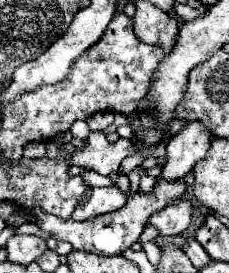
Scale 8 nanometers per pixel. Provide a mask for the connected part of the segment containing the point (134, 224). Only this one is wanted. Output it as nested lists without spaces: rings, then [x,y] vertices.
[[[163,179],[157,181],[155,191],[151,195],[141,195],[141,193],[133,193],[127,203],[123,205],[123,209],[117,209],[115,213],[105,213],[103,217],[95,217],[91,221],[73,221],[73,219],[59,219],[53,215],[43,213],[41,209],[27,209],[27,217],[31,221],[35,221],[41,229],[47,229],[53,237],[61,239],[61,241],[69,241],[73,245],[73,249],[77,251],[87,251],[87,253],[95,253],[95,255],[105,255],[105,257],[113,257],[113,255],[121,255],[125,249],[129,249],[135,241],[139,241],[139,235],[143,233],[143,229],[147,227],[149,217],[163,209],[165,205],[169,205],[171,201],[183,197],[187,191],[185,181],[173,181],[167,183]]]

